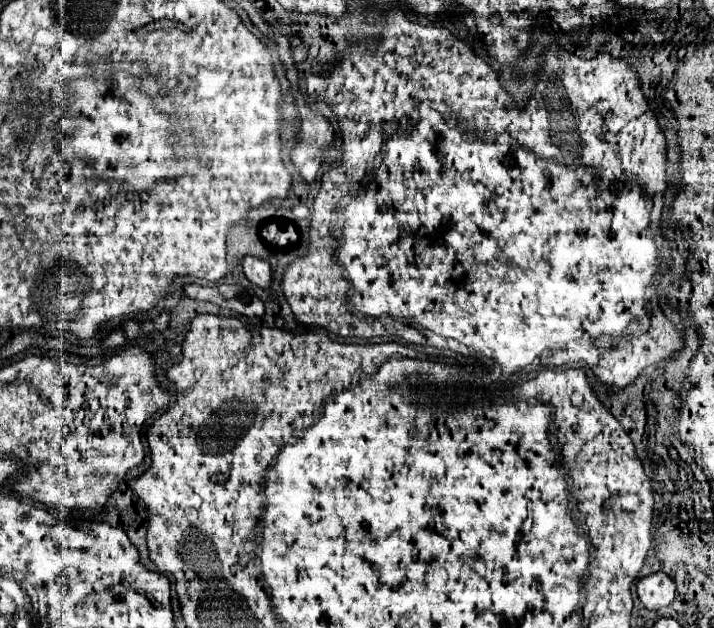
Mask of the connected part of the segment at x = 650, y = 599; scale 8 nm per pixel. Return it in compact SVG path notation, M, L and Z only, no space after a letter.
M655 572L645 578L639 578L635 584L641 604L649 610L669 606L675 600L675 582L665 572Z

